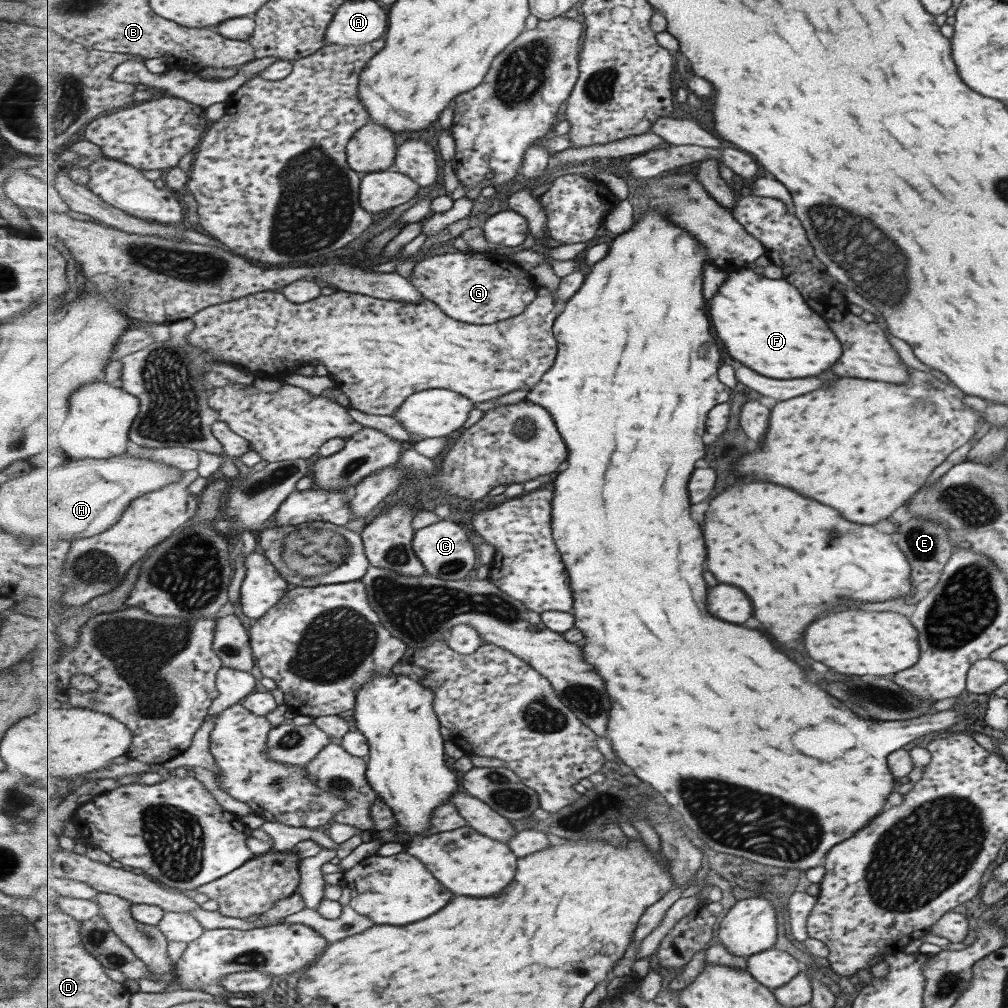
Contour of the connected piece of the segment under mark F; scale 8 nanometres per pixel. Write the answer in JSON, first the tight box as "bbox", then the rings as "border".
{"bbox":[709,267,843,378],"border":[[[748,267],[729,270],[729,278],[726,280],[715,302],[709,304],[715,326],[713,329],[717,330],[717,336],[721,338],[721,342],[725,342],[725,346],[737,361],[741,360],[741,363],[769,378],[817,376],[837,362],[843,352],[841,344],[837,342],[835,334],[829,330],[827,324],[815,314],[816,311],[808,306],[804,294],[792,282],[785,278],[773,280],[763,274],[755,274]]]}

